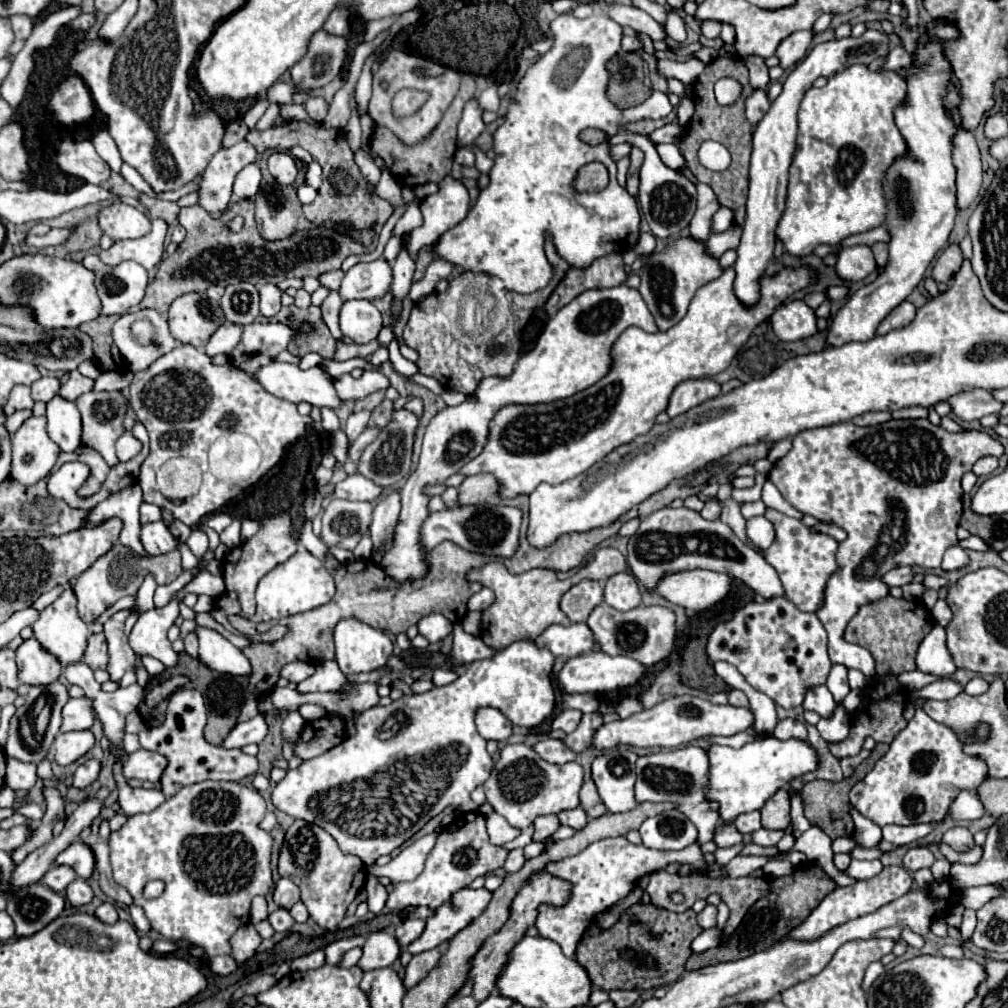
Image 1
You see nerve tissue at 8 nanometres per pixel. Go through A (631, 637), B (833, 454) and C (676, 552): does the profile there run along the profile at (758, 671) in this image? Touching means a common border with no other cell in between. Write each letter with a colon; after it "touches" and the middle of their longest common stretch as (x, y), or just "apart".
A: apart
B: touches (827, 637)
C: touches (776, 596)

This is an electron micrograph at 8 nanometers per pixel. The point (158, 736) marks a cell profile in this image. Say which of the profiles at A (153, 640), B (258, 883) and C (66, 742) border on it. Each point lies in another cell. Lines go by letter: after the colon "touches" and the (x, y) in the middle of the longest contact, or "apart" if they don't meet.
A: apart
B: touches (202, 781)
C: apart

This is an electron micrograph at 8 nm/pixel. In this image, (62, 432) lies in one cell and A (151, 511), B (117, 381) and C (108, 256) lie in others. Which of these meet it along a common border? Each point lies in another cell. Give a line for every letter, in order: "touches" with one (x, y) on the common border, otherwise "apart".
A: apart
B: apart
C: apart

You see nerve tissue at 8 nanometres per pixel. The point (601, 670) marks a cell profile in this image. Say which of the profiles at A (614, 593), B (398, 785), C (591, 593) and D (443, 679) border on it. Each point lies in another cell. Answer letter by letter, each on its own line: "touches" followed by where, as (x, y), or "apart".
A: apart
B: touches (555, 685)
C: apart
D: apart

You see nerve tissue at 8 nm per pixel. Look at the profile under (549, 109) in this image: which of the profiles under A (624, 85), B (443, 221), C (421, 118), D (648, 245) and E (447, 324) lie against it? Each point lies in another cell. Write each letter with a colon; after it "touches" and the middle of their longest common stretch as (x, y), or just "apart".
A: touches (616, 105)
B: touches (451, 227)
C: apart
D: touches (636, 241)
E: touches (550, 263)

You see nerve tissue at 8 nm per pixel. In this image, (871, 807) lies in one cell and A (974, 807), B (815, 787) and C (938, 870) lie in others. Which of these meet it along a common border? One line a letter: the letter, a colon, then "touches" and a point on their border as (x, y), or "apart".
A: touches (954, 798)
B: touches (848, 798)
C: apart

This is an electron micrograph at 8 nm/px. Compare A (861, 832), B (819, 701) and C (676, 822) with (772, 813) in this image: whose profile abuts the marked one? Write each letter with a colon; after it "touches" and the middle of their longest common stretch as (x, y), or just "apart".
A: apart
B: apart
C: apart

